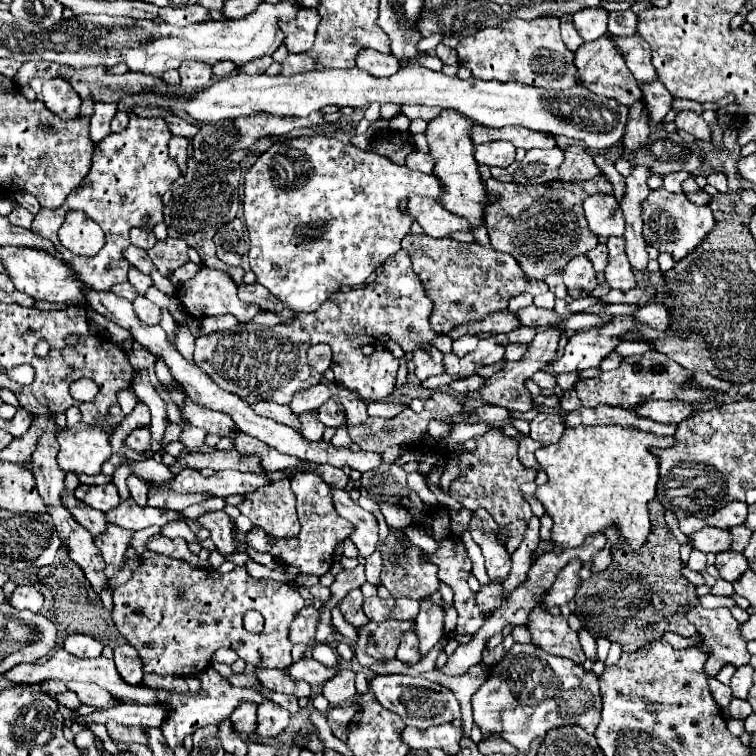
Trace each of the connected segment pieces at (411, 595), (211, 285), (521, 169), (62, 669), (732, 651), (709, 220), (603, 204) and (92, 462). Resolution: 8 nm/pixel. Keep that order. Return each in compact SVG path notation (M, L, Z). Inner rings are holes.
M390 529L386 541L378 543L378 549L382 551L382 557L384 557L380 579L382 579L382 585L392 593L392 597L408 597L408 599L420 601L438 591L440 579L436 575L436 567L432 567L432 563L420 563L422 551L414 547L410 541L406 541L400 529Z
M200 267L200 271L188 279L186 283L182 283L178 287L178 301L184 305L184 309L196 317L196 319L202 319L202 317L210 317L210 315L234 315L238 321L246 323L246 321L252 321L256 313L260 313L262 309L254 303L244 303L238 299L236 295L236 285L232 283L232 279L228 279L228 275L224 275L224 271L218 271L218 269L210 269L210 267Z
M558 147L552 149L532 149L518 163L514 181L520 185L536 185L558 179L558 167L564 161L564 151Z
M58 649L54 657L50 657L48 661L36 665L36 663L26 663L26 665L20 665L20 667L14 667L12 671L4 673L4 677L10 681L10 683L28 683L28 685L34 685L34 683L40 683L44 679L60 679L60 681L82 681L82 683L96 683L98 687L106 689L108 693L116 695L118 699L128 699L128 703L140 703L140 705L152 705L156 703L154 697L156 697L156 689L150 689L150 687L144 687L144 685L128 685L120 679L112 659L106 659L106 657L96 657L96 659L80 659L80 657L74 657L70 655L68 651L64 649Z
M698 605L692 611L688 611L688 621L694 623L696 633L700 635L700 641L694 647L698 647L700 651L704 651L708 655L706 665L704 665L704 673L708 677L716 677L724 665L742 667L750 661L746 641L740 633L740 623L732 617L732 613L728 609L704 609L702 605Z
M666 189L650 191L650 195L642 203L642 219L644 219L644 241L646 245L658 249L660 253L670 253L674 261L688 257L706 235L716 227L716 219L710 207L698 207L686 199L684 193L668 193Z
M590 195L582 207L590 223L590 229L596 235L604 237L624 235L624 219L620 215L620 207L614 195Z
M86 423L76 425L74 429L62 429L58 435L60 451L58 465L64 473L100 473L104 461L112 455L108 433L100 427L90 427Z

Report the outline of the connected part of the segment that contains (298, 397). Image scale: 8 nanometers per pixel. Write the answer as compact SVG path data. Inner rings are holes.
M324 383L312 385L308 387L308 391L300 391L294 395L290 409L294 413L306 413L306 411L316 411L324 401L328 401L332 397L330 389Z

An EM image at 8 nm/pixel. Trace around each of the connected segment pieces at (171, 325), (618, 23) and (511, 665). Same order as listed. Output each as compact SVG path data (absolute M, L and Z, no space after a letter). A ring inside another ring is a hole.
M162 309L162 321L160 321L160 325L164 327L164 331L168 331L168 339L170 341L174 341L174 331L176 331L176 321L174 321L174 317L170 315L170 311L168 309Z
M630 9L610 13L610 19L608 19L610 35L614 35L614 37L636 35L636 27L638 27L638 15L632 13Z
M514 643L504 659L490 667L488 679L470 699L474 723L484 737L498 735L522 753L530 751L530 743L546 735L554 727L578 725L594 733L600 723L600 689L598 677L564 657L554 657L540 647Z

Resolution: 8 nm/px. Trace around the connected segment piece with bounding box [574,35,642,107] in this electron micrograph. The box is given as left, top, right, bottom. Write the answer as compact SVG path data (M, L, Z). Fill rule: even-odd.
M608 35L596 39L596 41L590 41L590 43L582 43L576 51L576 67L578 67L578 79L580 79L580 85L588 87L592 93L596 95L604 95L604 97L612 97L616 99L618 103L622 105L632 105L636 99L642 97L642 91L640 91L640 85L636 83L636 79L632 79L626 63L624 63L624 57L620 55L620 51L616 49L616 45L610 41Z

